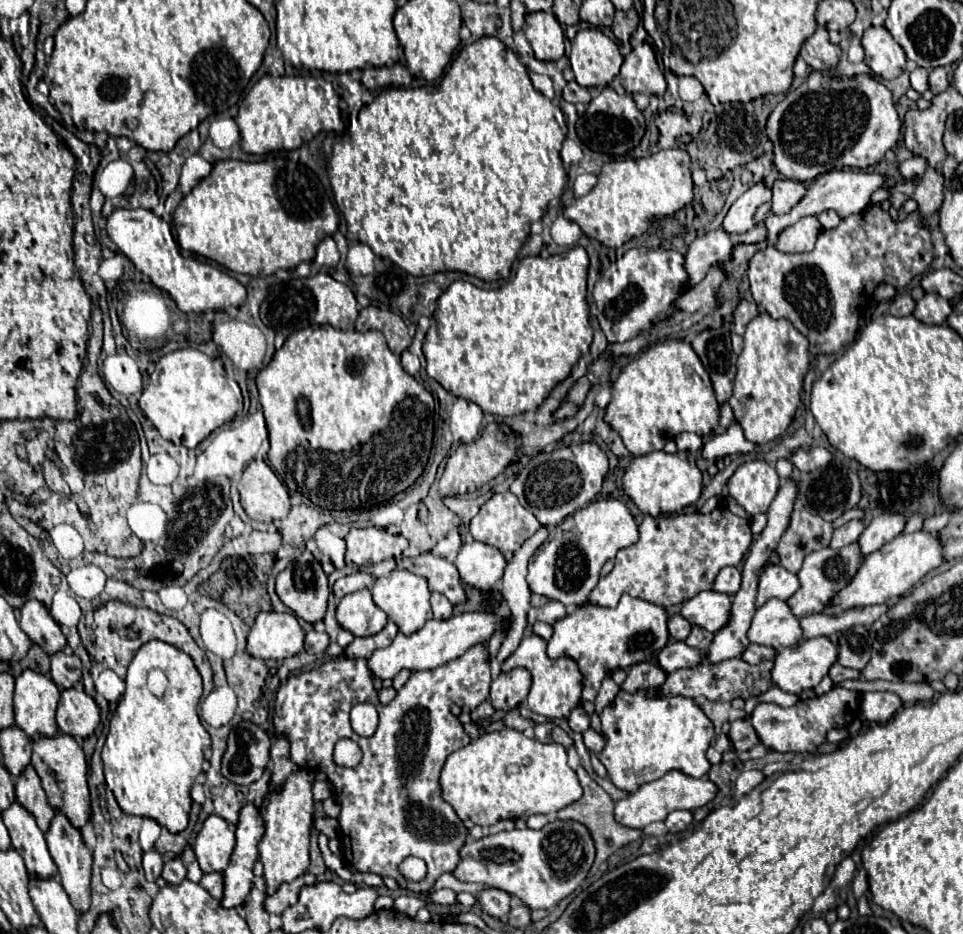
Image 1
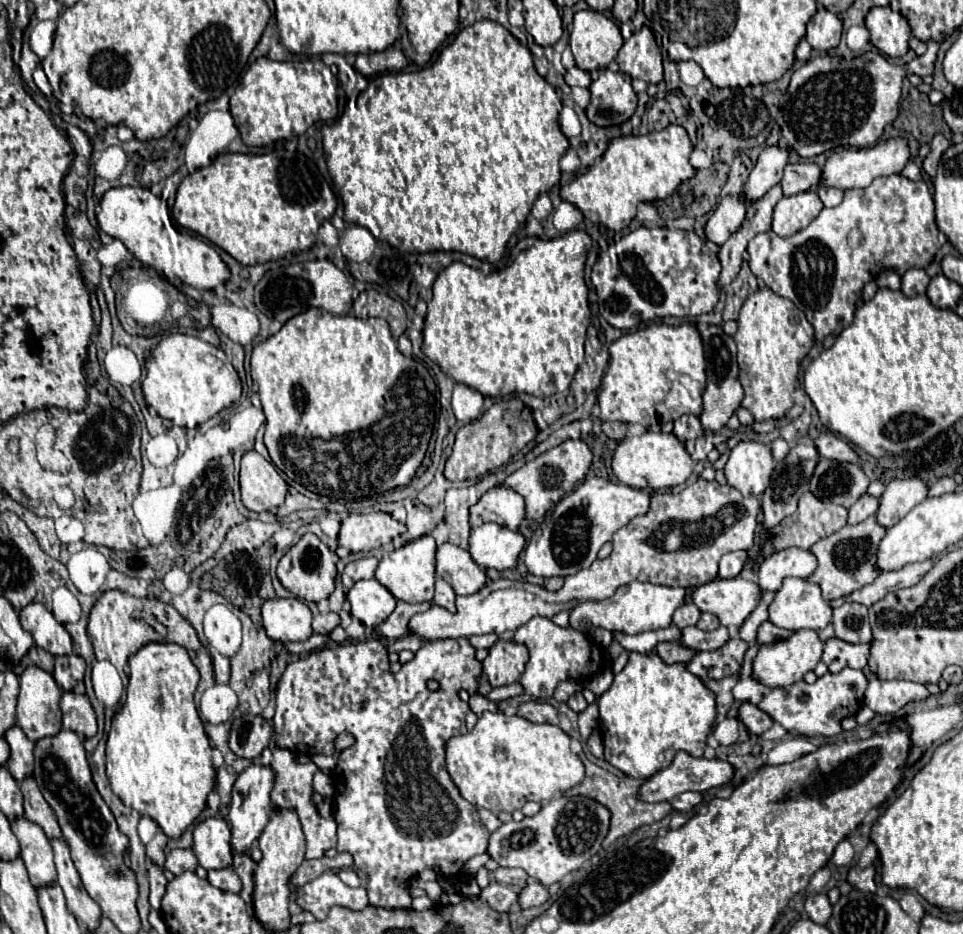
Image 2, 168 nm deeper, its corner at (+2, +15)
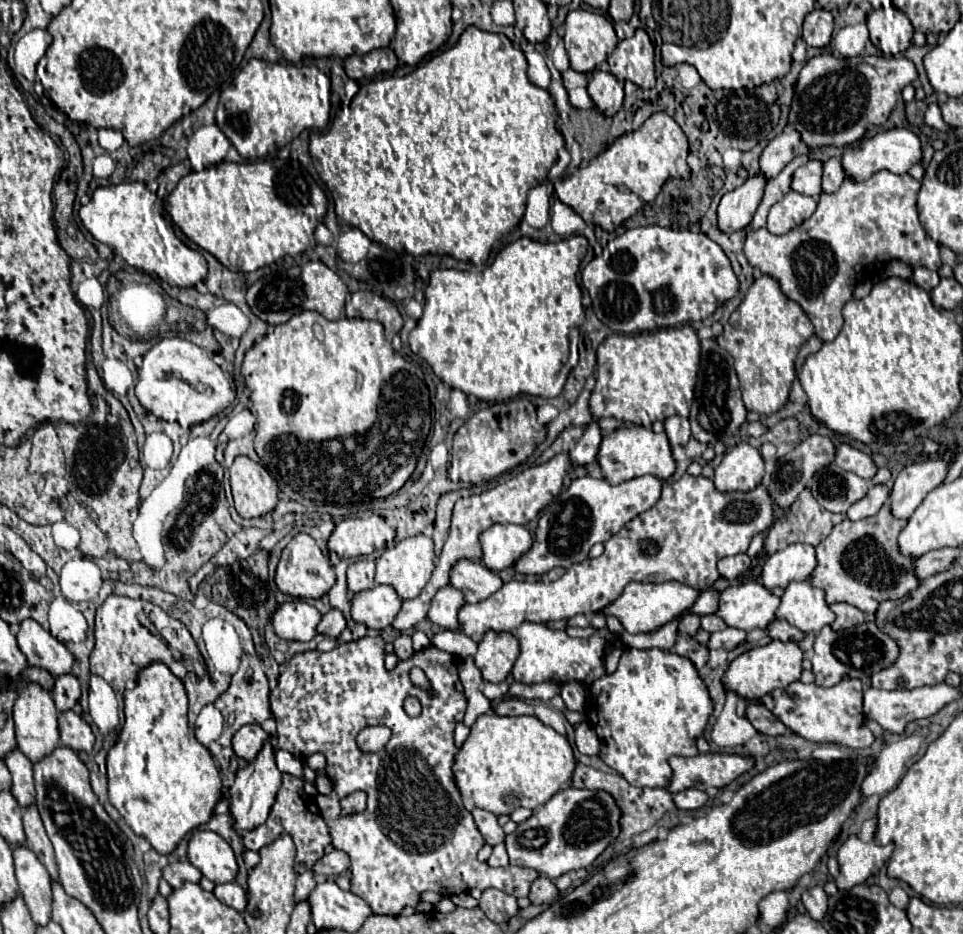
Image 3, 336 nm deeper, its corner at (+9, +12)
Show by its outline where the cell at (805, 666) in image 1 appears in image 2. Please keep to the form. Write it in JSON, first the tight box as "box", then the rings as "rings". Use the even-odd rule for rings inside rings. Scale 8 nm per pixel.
{"box":[751,631,823,687],"rings":[[[795,631],[793,637],[785,641],[777,641],[773,645],[761,645],[755,659],[753,659],[753,673],[751,677],[767,687],[785,687],[793,685],[803,679],[807,671],[813,671],[815,665],[821,661],[823,653],[823,641],[819,641],[815,631]]]}

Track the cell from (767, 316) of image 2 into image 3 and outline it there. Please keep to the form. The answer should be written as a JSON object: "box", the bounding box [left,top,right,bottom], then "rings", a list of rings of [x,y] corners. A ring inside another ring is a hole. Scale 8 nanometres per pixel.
{"box":[716,276,814,416],"rings":[[[760,276],[748,288],[742,304],[732,312],[724,324],[724,332],[716,338],[736,360],[736,372],[740,380],[740,392],[748,412],[762,416],[778,412],[790,394],[790,386],[796,378],[794,360],[802,344],[814,334],[814,326],[802,308],[788,300],[774,278]]]}

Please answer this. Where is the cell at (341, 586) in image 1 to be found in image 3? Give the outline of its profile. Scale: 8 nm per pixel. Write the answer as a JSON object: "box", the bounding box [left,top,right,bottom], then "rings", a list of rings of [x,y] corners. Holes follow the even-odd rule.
{"box":[348,560,374,594],"rings":[[[356,560],[348,568],[348,590],[350,594],[356,594],[366,588],[374,588],[374,560]]]}

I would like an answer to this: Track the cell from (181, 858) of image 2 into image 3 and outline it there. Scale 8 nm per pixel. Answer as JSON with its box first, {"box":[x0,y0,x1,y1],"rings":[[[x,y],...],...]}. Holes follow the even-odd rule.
{"box":[164,860,202,888],"rings":[[[178,860],[164,868],[164,878],[172,888],[180,888],[184,882],[198,882],[202,878],[202,872],[188,860]]]}

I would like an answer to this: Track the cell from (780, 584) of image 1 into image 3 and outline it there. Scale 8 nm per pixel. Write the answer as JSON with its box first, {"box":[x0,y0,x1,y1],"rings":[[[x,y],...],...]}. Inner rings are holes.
{"box":[760,544,816,590],"rings":[[[790,544],[784,550],[772,554],[760,574],[760,582],[772,590],[776,586],[786,588],[788,582],[804,582],[816,566],[814,546],[808,544]]]}

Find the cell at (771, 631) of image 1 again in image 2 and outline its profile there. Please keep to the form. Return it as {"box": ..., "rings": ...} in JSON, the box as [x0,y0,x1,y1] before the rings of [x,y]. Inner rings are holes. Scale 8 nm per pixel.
{"box":[769,577,833,631],"rings":[[[787,577],[769,605],[769,621],[791,631],[823,629],[831,623],[831,617],[833,609],[823,599],[819,585],[799,577]]]}

